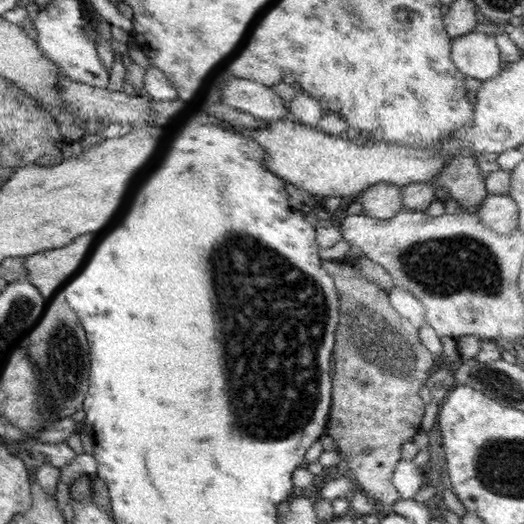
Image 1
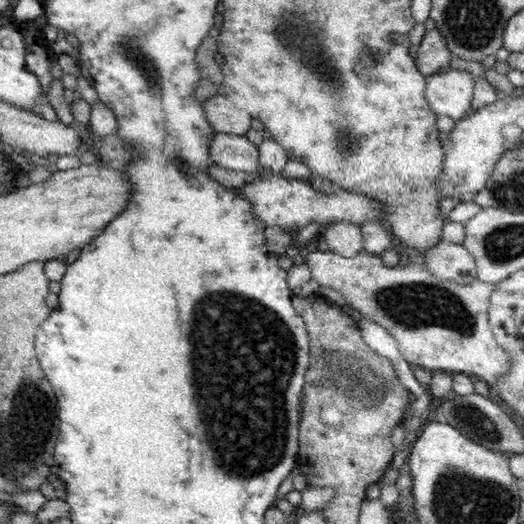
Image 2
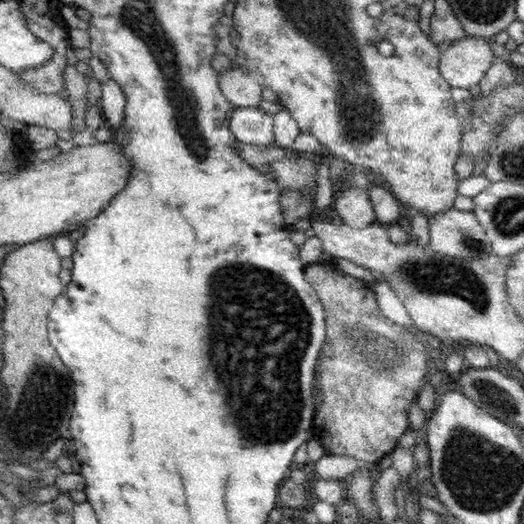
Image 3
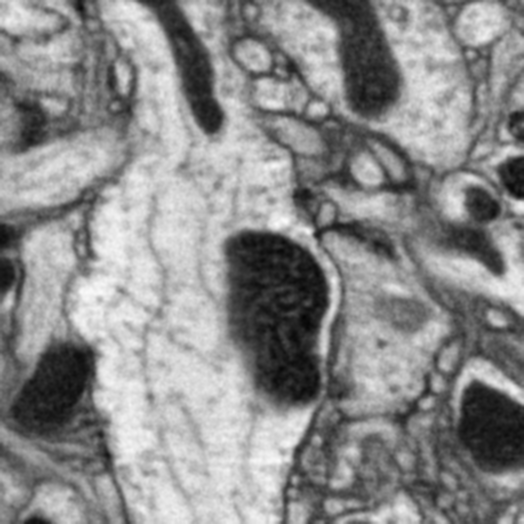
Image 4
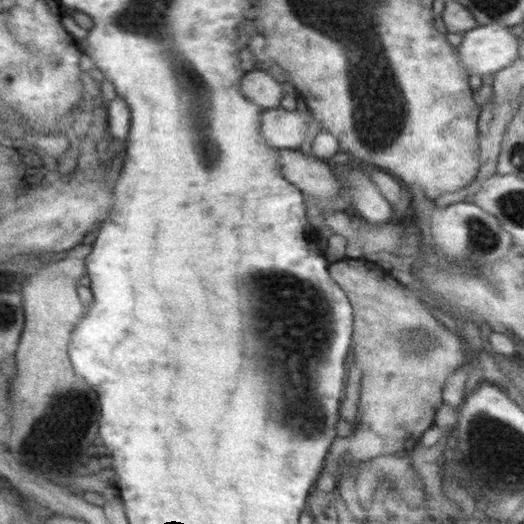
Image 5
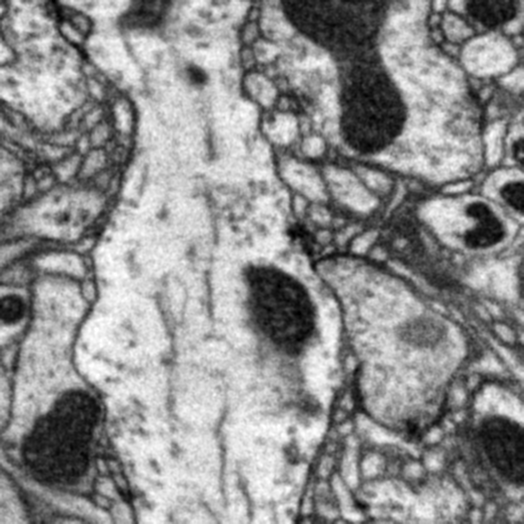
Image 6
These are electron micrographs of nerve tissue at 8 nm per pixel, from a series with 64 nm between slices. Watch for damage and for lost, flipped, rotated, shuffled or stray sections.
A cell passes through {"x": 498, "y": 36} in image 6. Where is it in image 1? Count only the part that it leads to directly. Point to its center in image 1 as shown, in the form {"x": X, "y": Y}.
{"x": 477, "y": 55}

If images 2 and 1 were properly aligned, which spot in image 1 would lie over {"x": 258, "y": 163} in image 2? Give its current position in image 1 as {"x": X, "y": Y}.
{"x": 287, "y": 116}

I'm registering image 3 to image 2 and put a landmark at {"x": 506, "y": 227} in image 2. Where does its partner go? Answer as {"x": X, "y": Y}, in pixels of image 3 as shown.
{"x": 519, "y": 199}

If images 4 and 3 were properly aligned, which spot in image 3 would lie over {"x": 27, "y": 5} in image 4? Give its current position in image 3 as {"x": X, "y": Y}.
{"x": 16, "y": 34}

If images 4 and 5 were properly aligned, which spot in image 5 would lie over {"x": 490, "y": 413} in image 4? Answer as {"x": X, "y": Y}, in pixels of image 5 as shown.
{"x": 494, "y": 443}

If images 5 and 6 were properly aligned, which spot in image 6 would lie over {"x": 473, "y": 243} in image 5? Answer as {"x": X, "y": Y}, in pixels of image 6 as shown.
{"x": 479, "y": 231}

